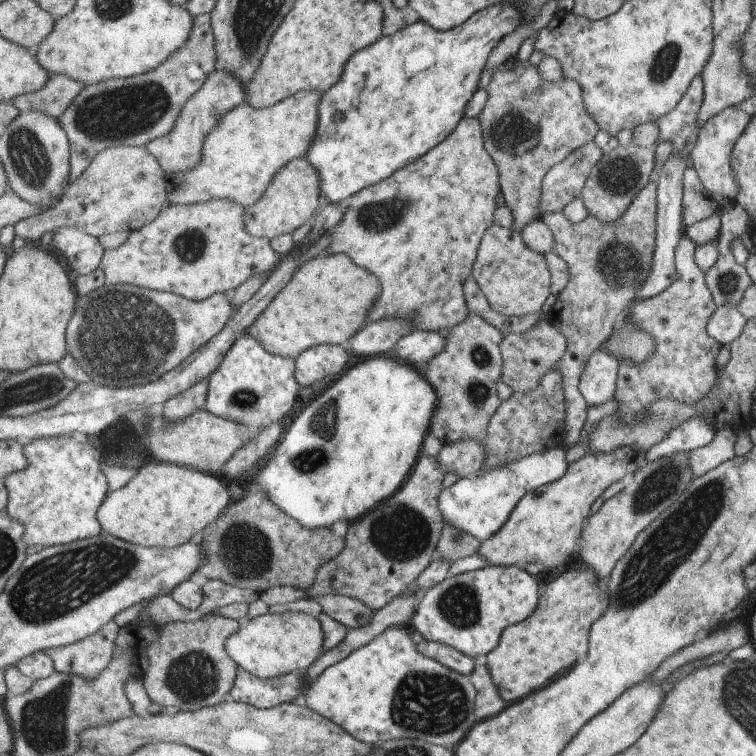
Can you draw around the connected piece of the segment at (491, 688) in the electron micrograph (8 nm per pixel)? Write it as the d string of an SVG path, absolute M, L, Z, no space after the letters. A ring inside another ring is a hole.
M477 662L477 670L473 672L471 676L475 688L479 690L479 696L477 696L477 712L479 712L479 720L485 720L485 718L493 718L497 714L503 712L505 708L505 702L503 698L499 696L499 690L497 690L497 684L491 676L491 670L487 668L485 662Z

